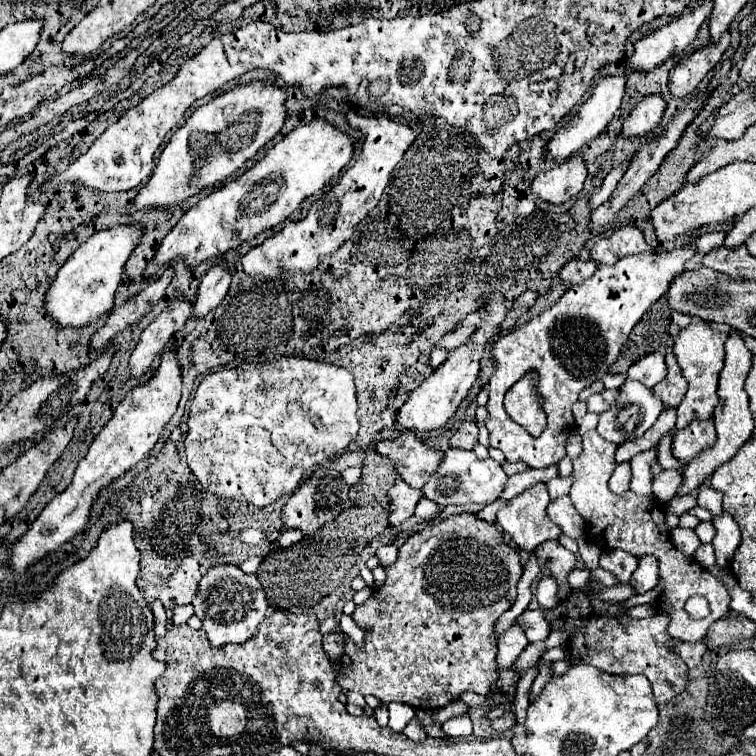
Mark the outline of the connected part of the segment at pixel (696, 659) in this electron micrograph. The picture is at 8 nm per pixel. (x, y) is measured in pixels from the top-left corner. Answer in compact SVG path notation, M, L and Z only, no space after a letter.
M672 642L672 652L678 654L678 658L688 666L688 668L696 668L702 664L702 656L708 650L704 642L696 642L696 644L686 644L686 642Z

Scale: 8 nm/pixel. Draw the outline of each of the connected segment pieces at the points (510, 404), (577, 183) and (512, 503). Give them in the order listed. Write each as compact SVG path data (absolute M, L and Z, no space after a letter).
M526 374L514 388L510 388L504 398L504 408L508 416L528 434L542 434L546 426L546 414L538 404L534 378L536 374Z
M576 154L546 172L538 172L532 182L532 192L546 202L562 204L572 200L582 190L584 180L586 180L584 158L582 154Z
M536 484L530 486L528 490L520 492L518 496L514 496L512 500L506 502L504 508L498 510L496 514L496 526L500 526L500 530L504 534L508 534L512 538L512 542L526 552L532 552L538 544L542 544L544 540L554 540L560 536L560 528L548 518L546 508L550 502L547 486L544 484Z

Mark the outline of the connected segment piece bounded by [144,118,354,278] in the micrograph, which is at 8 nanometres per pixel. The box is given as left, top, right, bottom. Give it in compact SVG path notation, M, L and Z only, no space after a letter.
M314 118L308 124L296 126L250 170L192 206L164 238L156 258L148 262L144 278L156 274L158 268L180 256L186 258L188 266L196 266L208 258L226 254L248 238L254 238L258 232L284 222L304 198L318 194L350 162L352 152L354 138L328 120Z

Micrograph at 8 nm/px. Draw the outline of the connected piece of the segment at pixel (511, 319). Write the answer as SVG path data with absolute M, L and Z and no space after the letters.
M524 292L524 294L520 294L516 300L514 300L514 304L512 304L512 308L506 312L506 318L504 318L504 322L500 324L500 330L512 330L514 328L514 324L516 324L516 320L534 304L534 300L538 298L538 294L536 292Z

